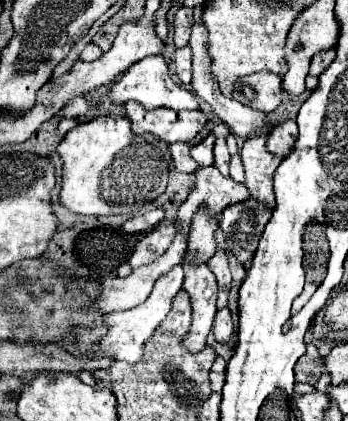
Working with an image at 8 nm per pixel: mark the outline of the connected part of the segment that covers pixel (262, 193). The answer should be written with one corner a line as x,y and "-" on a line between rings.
252,135
244,141
240,149
240,157
246,171
246,187
250,189
252,197
258,197
258,201
264,201
272,209
274,205
274,189
272,189
272,173
280,165
282,157
270,155
266,151
266,135

